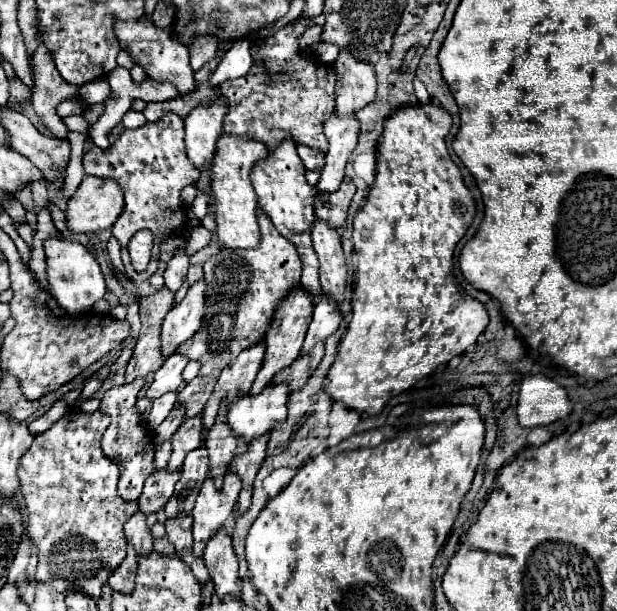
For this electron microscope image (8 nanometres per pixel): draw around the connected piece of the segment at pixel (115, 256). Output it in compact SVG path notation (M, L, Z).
M110 237L106 249L108 249L108 255L110 255L110 259L112 259L112 265L114 265L120 273L126 273L126 271L122 269L122 261L120 261L120 243L118 243L114 237Z

